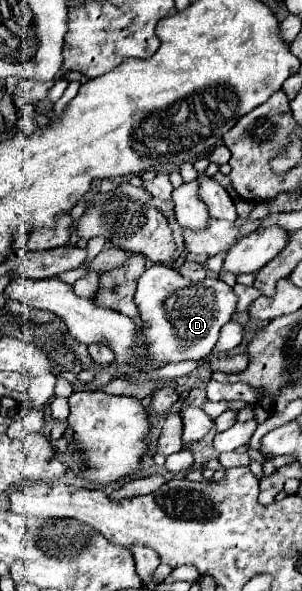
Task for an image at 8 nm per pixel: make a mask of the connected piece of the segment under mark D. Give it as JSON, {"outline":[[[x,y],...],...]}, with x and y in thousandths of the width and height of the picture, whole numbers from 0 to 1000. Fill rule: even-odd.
{"outline":[[[530,445],[470,462],[444,509],[464,523],[497,618],[675,607],[715,584],[728,553],[755,547],[781,526],[775,492],[728,472],[682,469],[675,479],[636,479],[589,459]]]}

